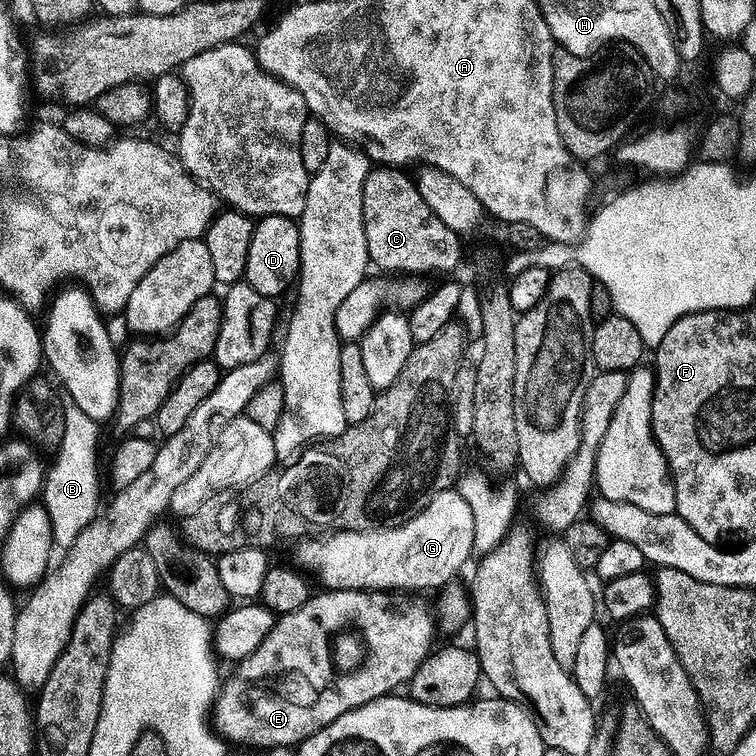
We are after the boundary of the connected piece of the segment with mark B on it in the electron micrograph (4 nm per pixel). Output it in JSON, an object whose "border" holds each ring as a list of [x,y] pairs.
{"border":[[[65,397],[60,406],[65,416],[64,440],[56,452],[56,466],[51,465],[45,477],[42,504],[47,510],[48,517],[51,518],[53,543],[59,549],[62,547],[62,550],[67,550],[100,514],[98,456],[102,430],[95,420],[82,413],[72,399]]]}

